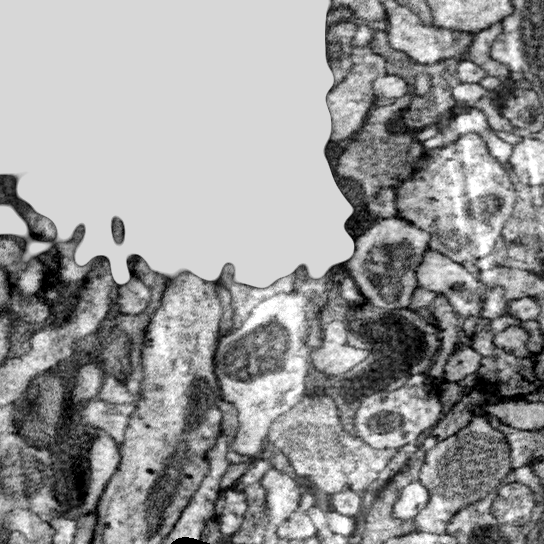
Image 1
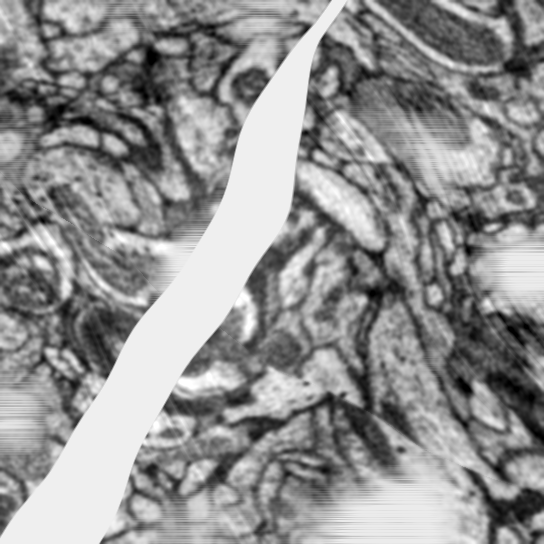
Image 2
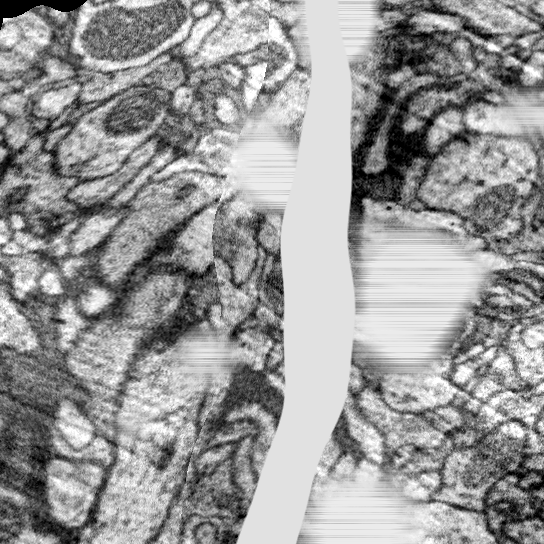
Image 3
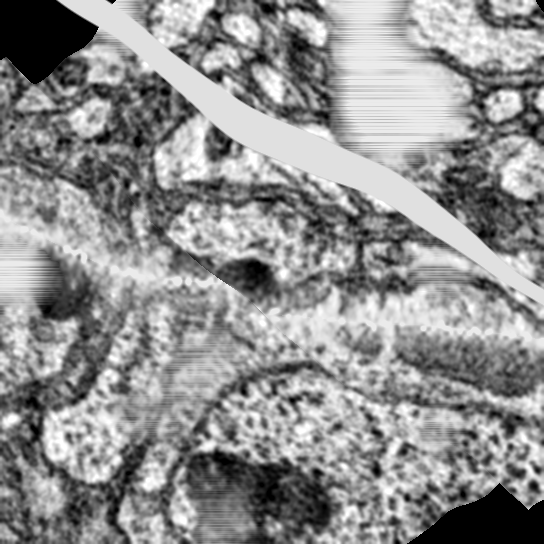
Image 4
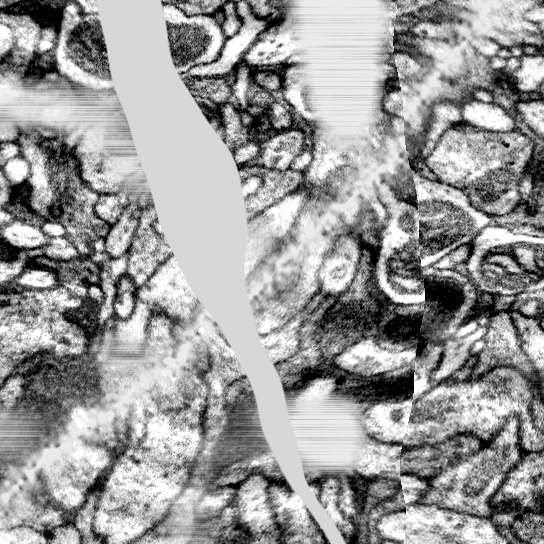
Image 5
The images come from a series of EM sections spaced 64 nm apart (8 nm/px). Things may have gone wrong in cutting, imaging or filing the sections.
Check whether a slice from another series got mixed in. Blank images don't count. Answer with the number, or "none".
4

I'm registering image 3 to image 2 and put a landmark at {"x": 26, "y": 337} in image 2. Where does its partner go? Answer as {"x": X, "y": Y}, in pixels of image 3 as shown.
{"x": 523, "y": 333}

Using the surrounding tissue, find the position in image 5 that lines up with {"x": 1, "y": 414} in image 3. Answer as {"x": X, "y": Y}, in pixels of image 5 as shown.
{"x": 17, "y": 410}

